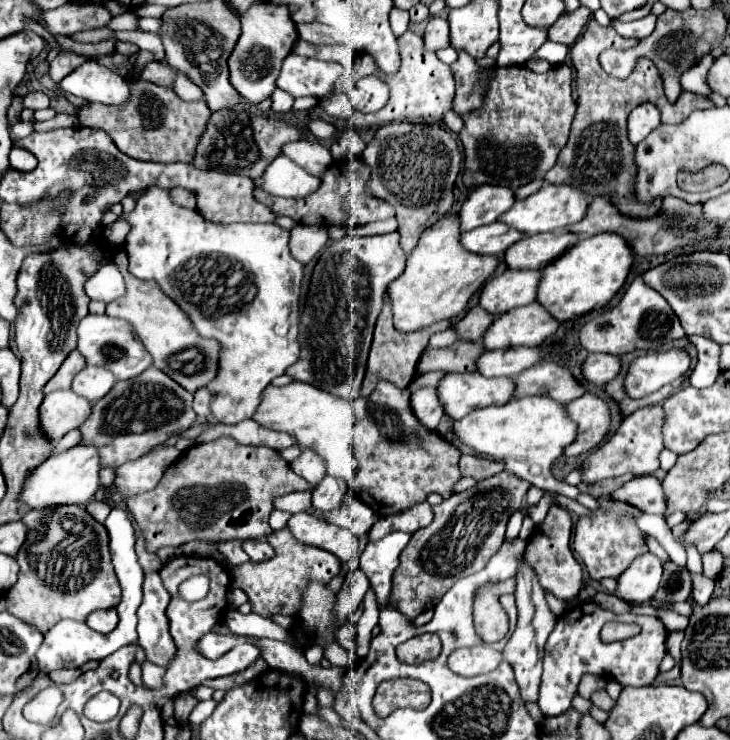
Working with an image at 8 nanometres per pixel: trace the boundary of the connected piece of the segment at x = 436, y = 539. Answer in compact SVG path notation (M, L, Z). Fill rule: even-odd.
M503 471L437 505L433 509L433 523L413 533L407 549L401 553L401 565L393 575L393 605L409 619L415 619L419 613L433 609L461 577L481 571L499 551L505 537L505 525L511 513L521 507L529 487L527 481L509 477L509 473Z

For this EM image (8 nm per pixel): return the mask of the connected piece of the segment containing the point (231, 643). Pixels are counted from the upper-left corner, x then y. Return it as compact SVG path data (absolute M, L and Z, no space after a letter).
M209 633L201 639L201 645L197 645L201 649L201 653L207 659L217 659L223 653L231 651L235 645L243 645L243 643L251 643L251 639L245 637L229 637L229 635L219 635L219 633Z

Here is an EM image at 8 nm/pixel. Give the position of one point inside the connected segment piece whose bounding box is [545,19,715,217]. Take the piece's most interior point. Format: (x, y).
(598, 159)

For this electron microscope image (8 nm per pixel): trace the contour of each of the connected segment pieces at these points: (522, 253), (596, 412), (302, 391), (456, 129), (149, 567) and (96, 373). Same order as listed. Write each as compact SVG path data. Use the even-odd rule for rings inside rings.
M567 231L529 235L507 249L505 263L509 269L545 269L577 241L579 235Z
M585 393L585 397L571 401L567 409L569 417L577 421L579 433L575 443L569 445L569 449L565 449L565 455L575 457L595 451L605 441L611 427L611 411L607 401L593 393Z
M291 381L285 387L269 385L265 391L265 397L261 405L257 407L257 413L253 415L257 423L263 427L269 427L273 431L285 431L301 441L301 445L309 445L327 461L327 473L333 473L335 477L343 477L353 483L357 475L357 459L351 453L351 441L353 441L353 409L349 401L343 401L341 397L321 391L309 383Z
M453 109L445 115L443 123L445 123L445 127L447 127L453 135L459 135L459 133L461 133L461 129L463 129L463 119L461 119L457 113L453 113Z
M139 533L139 537L137 537L135 551L137 551L137 557L139 557L139 561L141 561L141 565L143 565L143 569L145 569L147 573L153 571L153 569L159 569L157 555L155 555L155 553L149 553L149 551L145 549L145 537L143 537L143 533Z
M87 365L83 371L79 371L73 379L73 391L89 399L91 403L103 399L113 385L117 383L115 375L99 365Z

